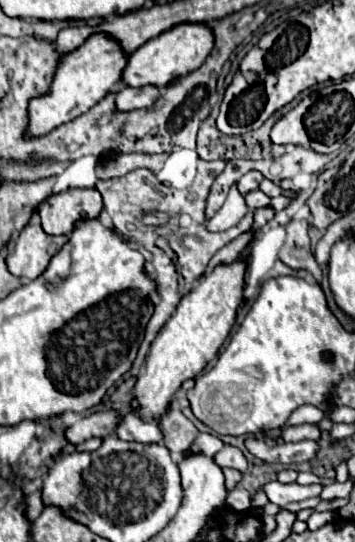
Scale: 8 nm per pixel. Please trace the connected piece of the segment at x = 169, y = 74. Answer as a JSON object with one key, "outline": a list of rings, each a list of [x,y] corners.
{"outline":[[[180,23],[172,29],[160,33],[158,37],[144,43],[144,47],[136,49],[130,59],[128,67],[124,69],[124,85],[142,87],[142,85],[158,85],[164,87],[174,79],[198,69],[204,59],[210,55],[214,47],[214,33],[208,23]]]}

